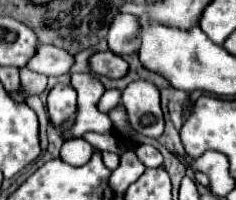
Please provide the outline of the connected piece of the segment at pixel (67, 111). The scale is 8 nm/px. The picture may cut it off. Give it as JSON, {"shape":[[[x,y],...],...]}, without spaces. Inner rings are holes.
{"shape":[[[55,84],[47,94],[47,110],[53,124],[63,124],[77,110],[77,92],[71,84]]]}

